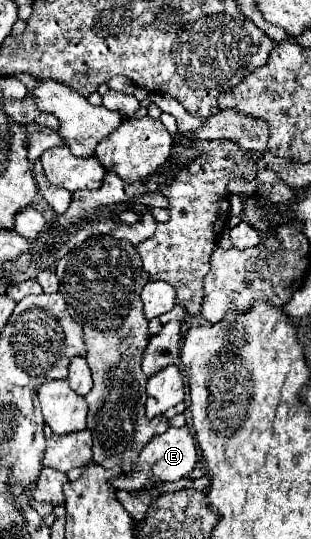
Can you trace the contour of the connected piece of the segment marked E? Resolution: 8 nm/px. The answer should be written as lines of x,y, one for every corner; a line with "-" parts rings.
170,426
164,434
160,436
154,436
146,448
142,450
136,466
134,466
134,472
130,476
118,476
114,478
114,486
118,490
138,490
142,486
148,486
152,482
166,482
166,480
180,480
184,476
188,476
196,464
198,464
200,456
198,456
198,444
194,440
194,436
188,432
186,426
182,428
174,428

